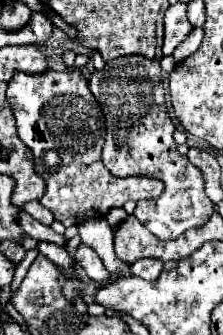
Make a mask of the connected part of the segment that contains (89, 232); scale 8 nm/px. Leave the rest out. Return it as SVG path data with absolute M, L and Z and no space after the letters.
M90 218L80 226L80 238L86 246L90 246L104 262L104 266L118 276L132 276L132 270L126 262L116 258L112 244L112 228L104 218Z

